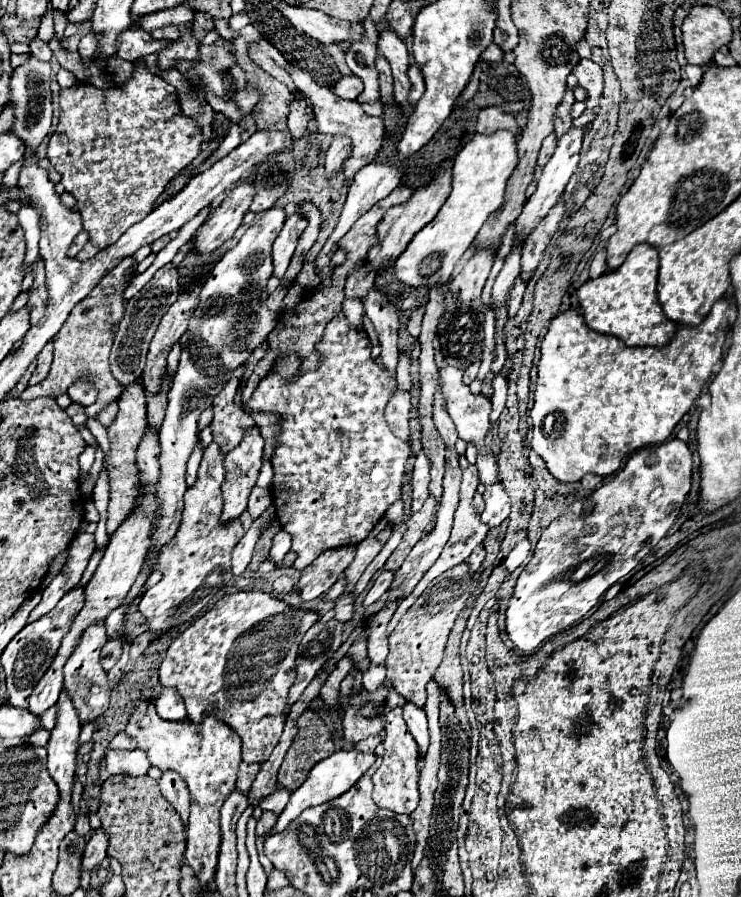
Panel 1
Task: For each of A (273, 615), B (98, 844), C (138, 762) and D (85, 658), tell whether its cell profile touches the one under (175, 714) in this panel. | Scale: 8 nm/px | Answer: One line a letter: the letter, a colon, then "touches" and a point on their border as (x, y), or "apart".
A: touches (180, 696)
B: apart
C: apart
D: apart

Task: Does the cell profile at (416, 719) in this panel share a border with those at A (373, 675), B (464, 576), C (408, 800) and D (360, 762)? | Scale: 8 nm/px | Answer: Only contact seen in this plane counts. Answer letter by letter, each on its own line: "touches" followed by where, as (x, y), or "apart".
A: apart
B: touches (414, 704)
C: touches (410, 732)
D: apart

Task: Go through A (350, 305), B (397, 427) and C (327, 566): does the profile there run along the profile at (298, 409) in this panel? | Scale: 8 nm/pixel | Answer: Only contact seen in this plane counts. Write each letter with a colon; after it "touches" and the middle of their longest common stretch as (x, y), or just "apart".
A: touches (349, 324)
B: touches (386, 421)
C: touches (326, 551)

